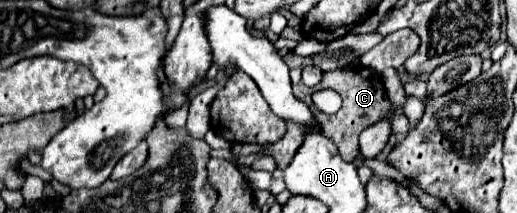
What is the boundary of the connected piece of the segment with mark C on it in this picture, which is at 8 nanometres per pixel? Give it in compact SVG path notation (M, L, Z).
M345 66L345 68L339 68L339 70L337 70L337 78L333 78L325 88L337 90L337 94L343 98L341 110L339 110L337 114L333 114L333 116L327 116L327 114L319 112L319 110L313 106L311 96L313 96L313 92L323 90L321 84L319 84L317 88L307 88L307 86L303 86L303 84L295 84L295 86L293 86L293 92L295 92L295 96L299 96L299 100L303 100L303 102L311 108L311 112L313 112L313 116L315 116L315 122L319 124L321 132L323 132L327 138L331 138L331 142L335 142L335 146L337 146L337 150L339 150L339 156L341 156L343 160L347 160L347 162L353 162L353 160L359 156L359 134L361 134L367 126L373 126L375 122L379 122L379 120L383 120L383 118L389 118L389 120L391 120L391 130L393 130L393 134L403 134L403 136L405 136L405 134L409 132L409 128L411 128L407 116L403 114L403 110L401 110L401 108L393 108L391 100L387 100L387 90L385 90L385 86L383 86L383 76L377 74L377 72L371 72L369 68L363 68L363 66L357 66L357 68L347 68L347 66Z

